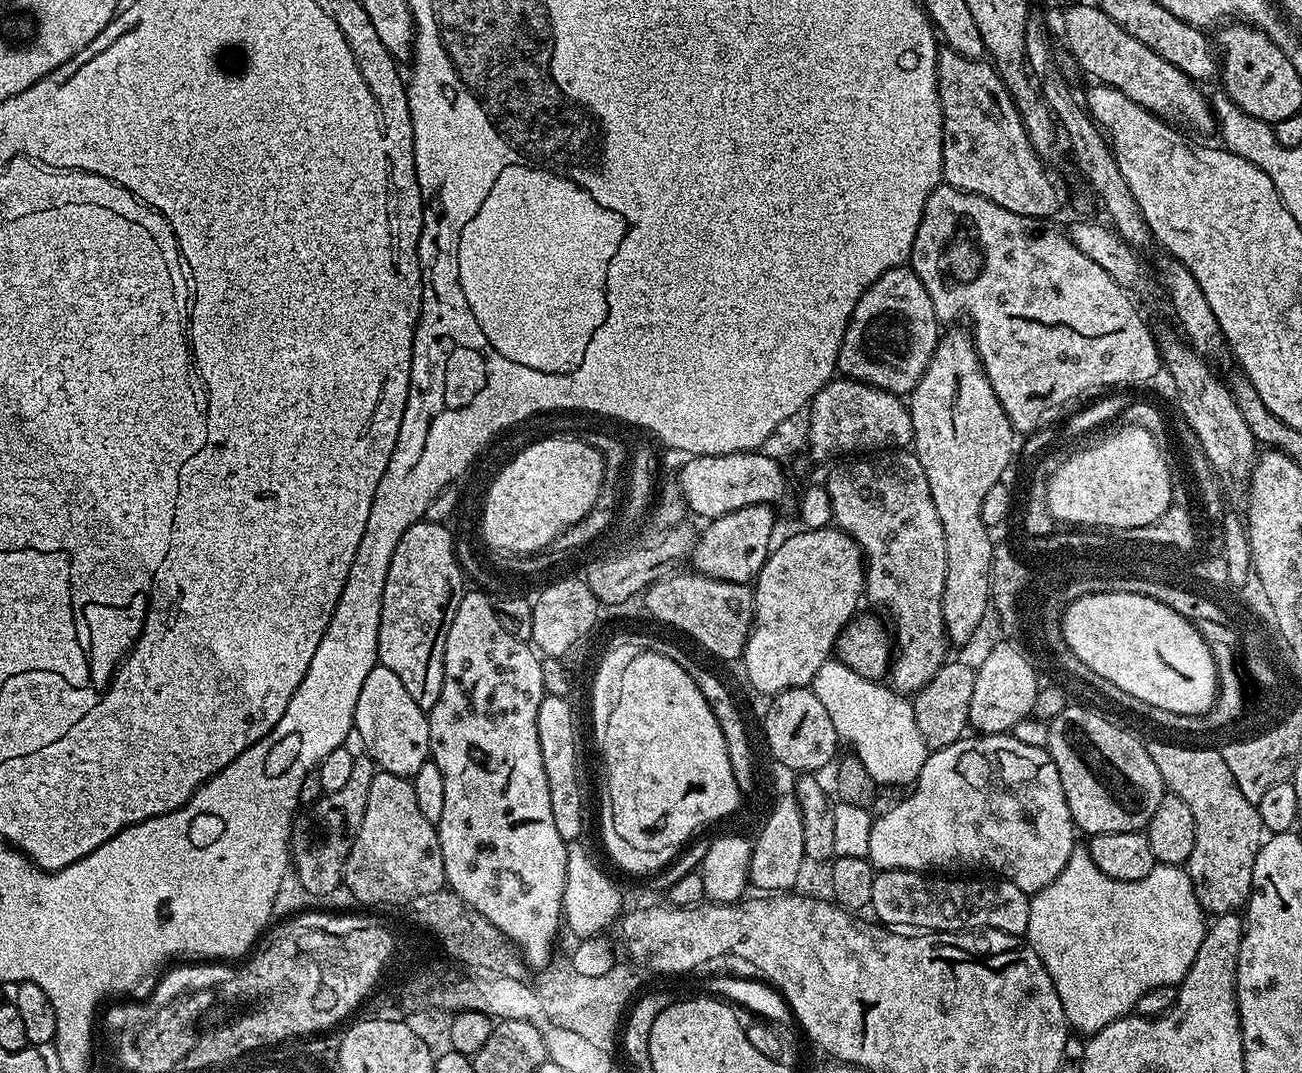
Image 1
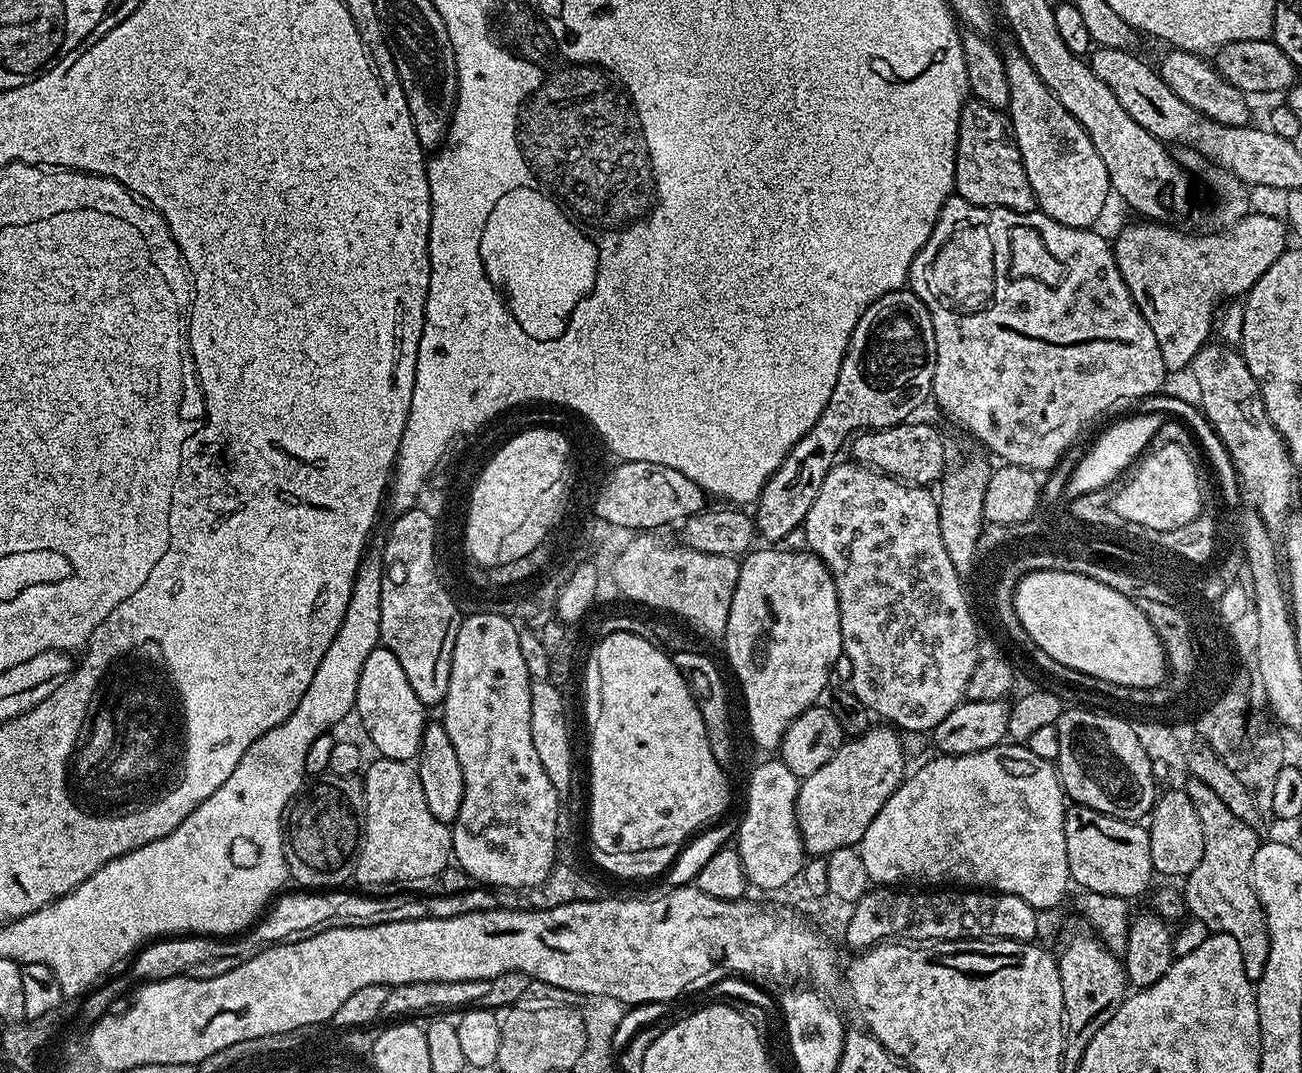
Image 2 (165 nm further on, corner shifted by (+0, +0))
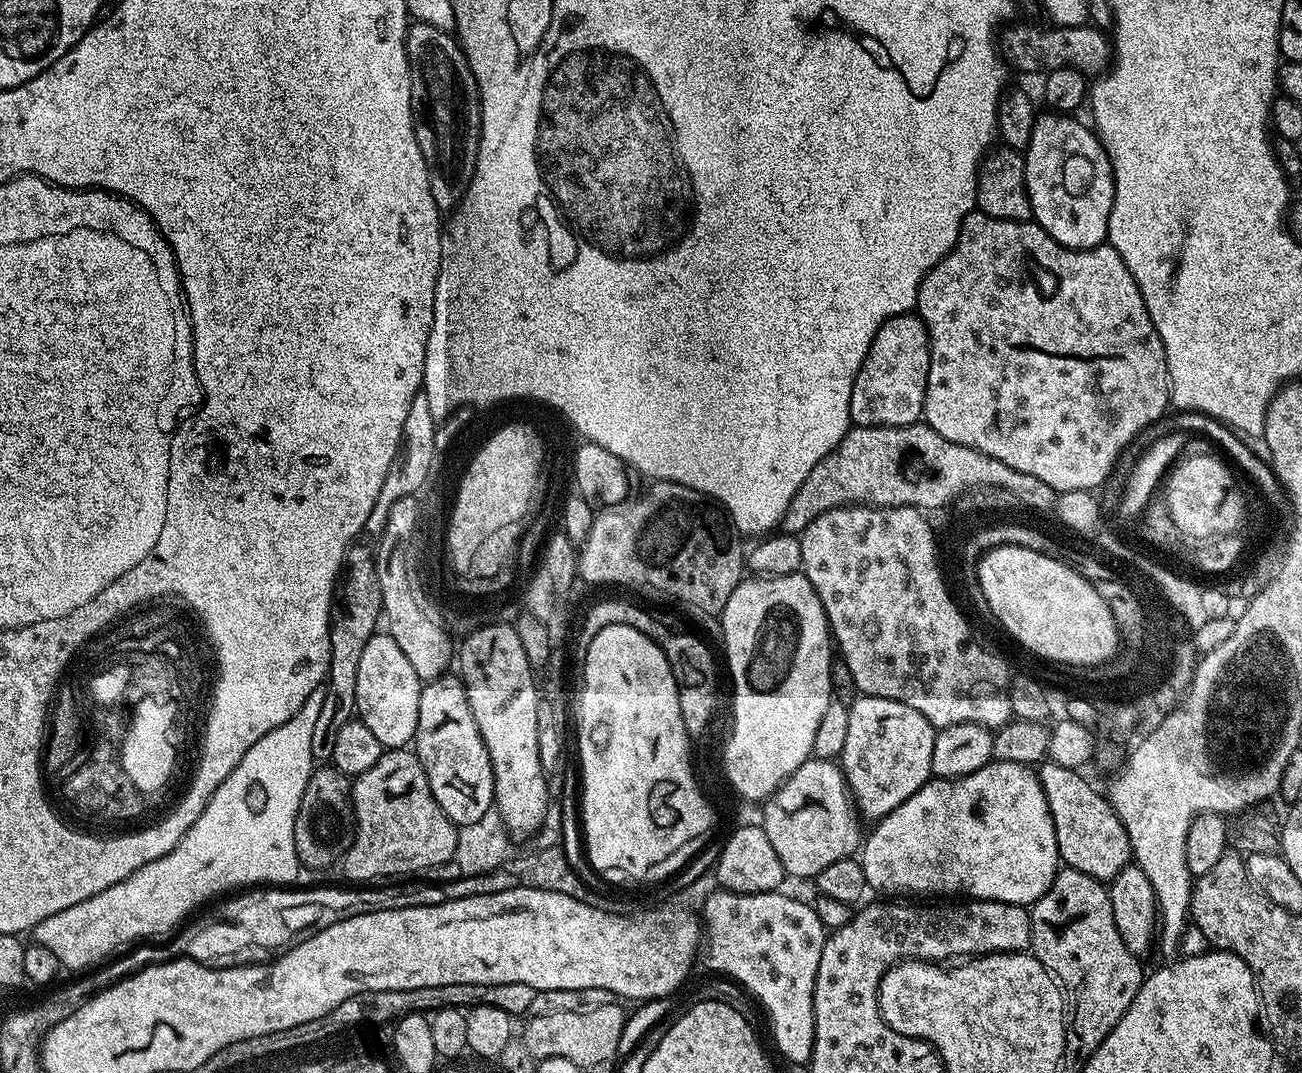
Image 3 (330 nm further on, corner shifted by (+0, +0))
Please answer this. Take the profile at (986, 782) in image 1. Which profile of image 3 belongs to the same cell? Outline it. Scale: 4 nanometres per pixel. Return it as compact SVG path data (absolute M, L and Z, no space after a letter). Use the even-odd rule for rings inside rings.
M992 759L982 770L974 770L974 774L959 776L957 780L942 780L933 778L927 784L910 794L902 806L898 806L890 814L886 814L881 820L875 821L872 833L867 833L862 844L862 851L858 859L862 870L866 870L866 882L874 893L884 892L885 897L896 898L899 892L909 892L912 896L928 896L924 898L971 898L973 900L997 900L1007 904L1022 904L1031 906L1042 898L1052 888L1056 873L1062 867L1060 851L1058 850L1058 838L1054 834L1054 822L1050 814L1050 806L1046 802L1046 794L1040 785L1040 777L1027 764L1015 764L1014 762L1002 762Z

